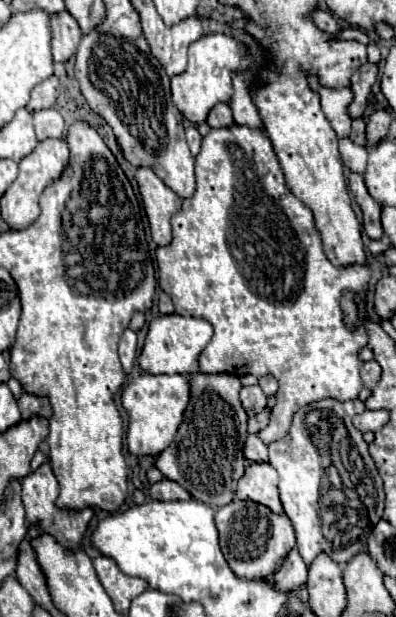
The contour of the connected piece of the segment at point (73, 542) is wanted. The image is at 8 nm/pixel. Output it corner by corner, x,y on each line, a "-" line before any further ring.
44,463
38,471
32,471
26,479
22,479
22,503
26,509
26,525
28,525
28,537
36,539
44,533
56,537
56,541
68,549
68,551
76,551
82,547
82,539
84,533
88,529
88,523
94,515
92,509
84,509
78,513
68,513
56,507
56,499
58,499
58,483
56,477
52,473
52,467
48,463

